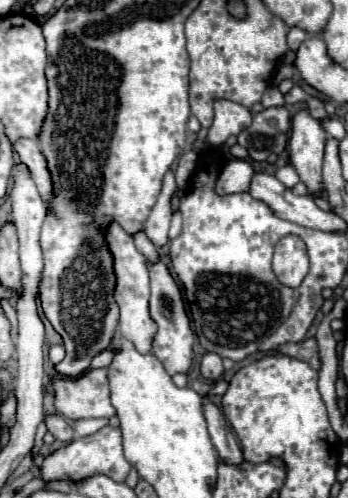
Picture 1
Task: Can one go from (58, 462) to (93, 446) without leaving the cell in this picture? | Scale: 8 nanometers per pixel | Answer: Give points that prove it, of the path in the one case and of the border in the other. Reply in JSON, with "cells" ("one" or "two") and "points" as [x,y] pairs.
{"cells":"one","points":[[67,465]]}

